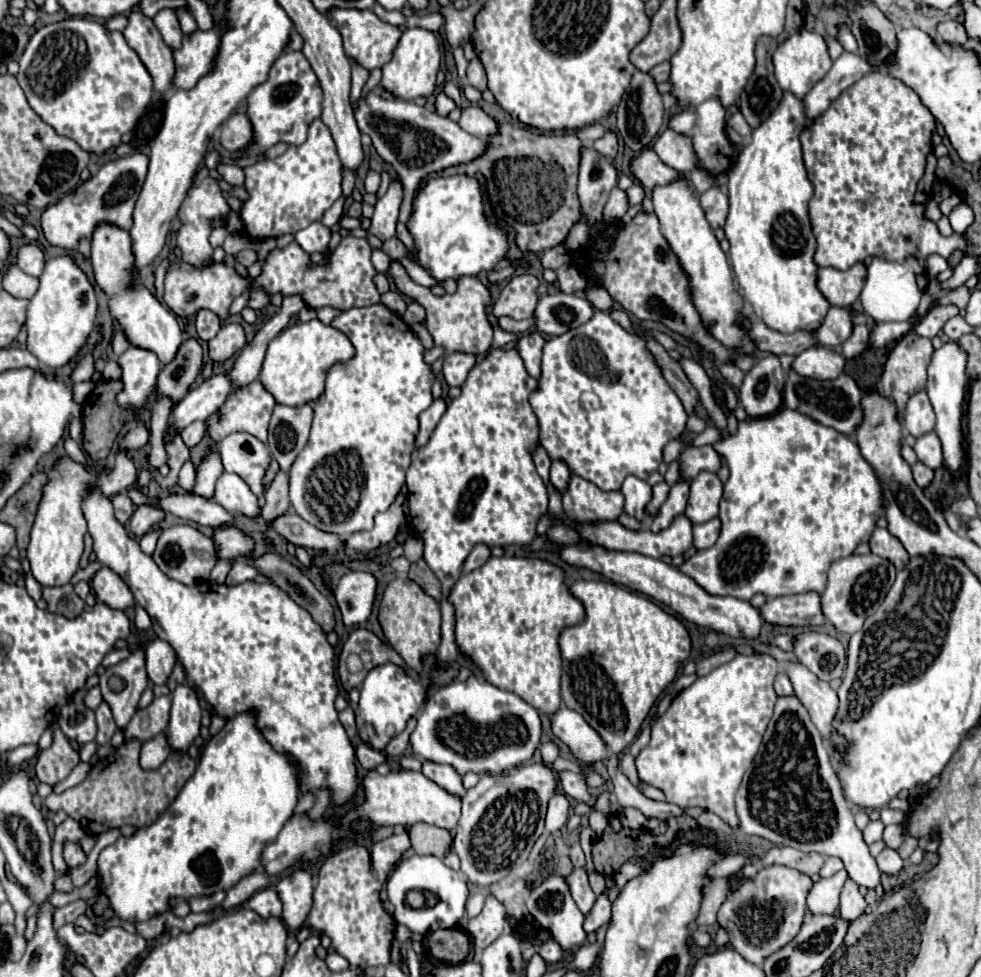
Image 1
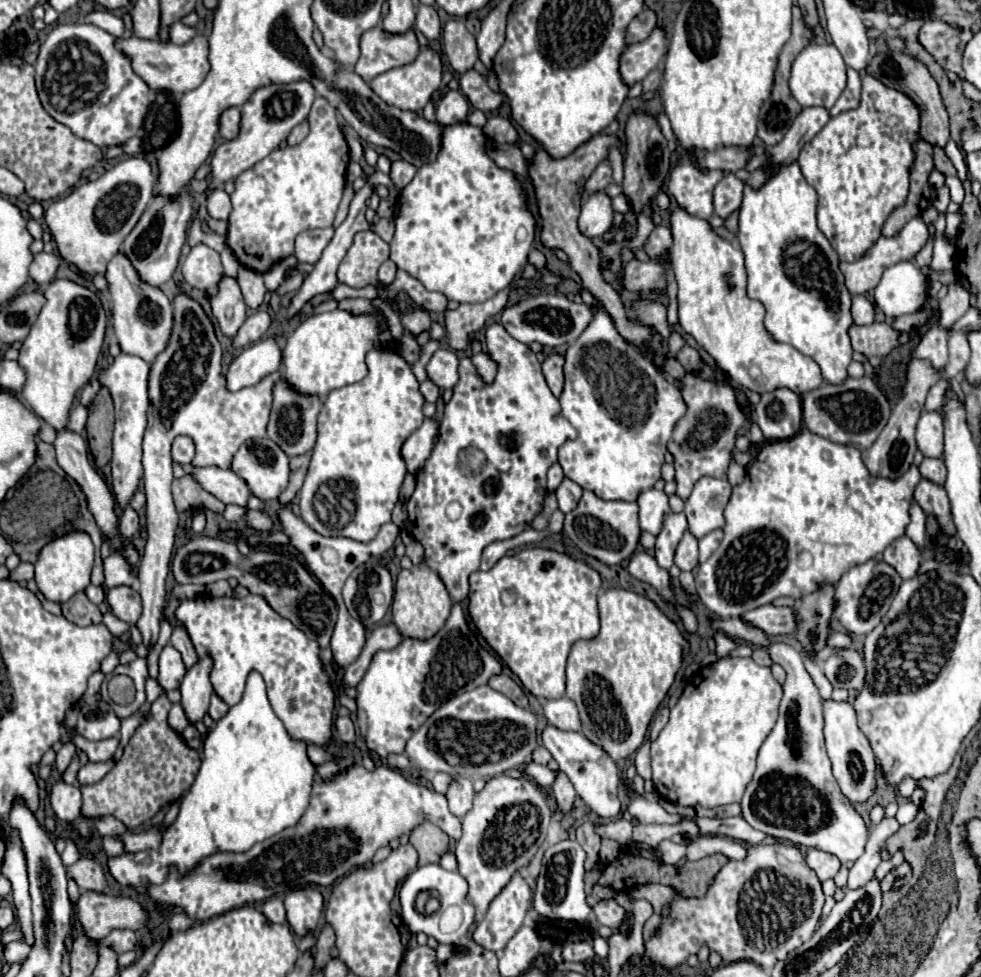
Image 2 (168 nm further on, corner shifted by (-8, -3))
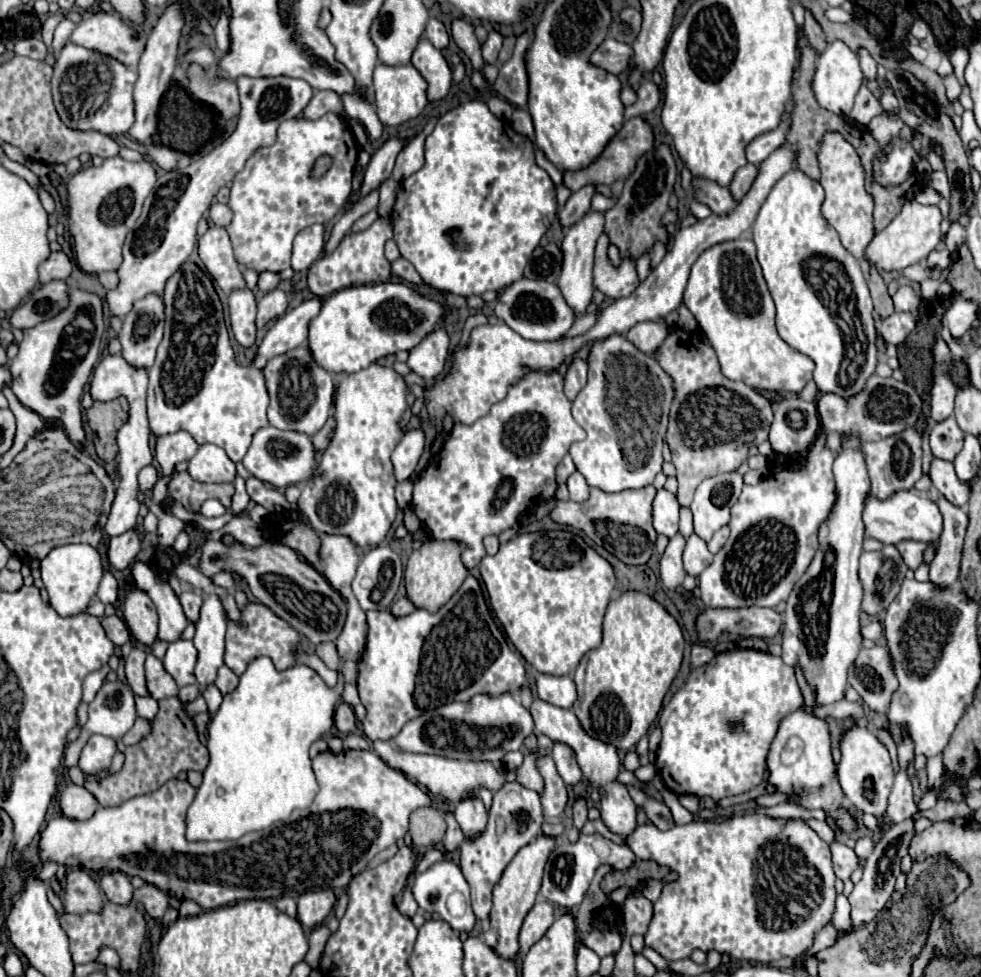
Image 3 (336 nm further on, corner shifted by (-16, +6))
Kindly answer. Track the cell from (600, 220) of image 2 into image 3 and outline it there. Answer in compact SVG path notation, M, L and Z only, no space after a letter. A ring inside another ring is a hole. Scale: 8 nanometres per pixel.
M588 213L584 215L576 225L572 225L566 231L566 237L562 241L562 251L564 251L564 265L562 265L562 275L558 279L558 287L562 291L562 297L566 303L572 307L574 315L580 317L586 313L590 301L592 301L592 265L594 265L594 245L596 239L600 237L604 227L604 215L602 213Z

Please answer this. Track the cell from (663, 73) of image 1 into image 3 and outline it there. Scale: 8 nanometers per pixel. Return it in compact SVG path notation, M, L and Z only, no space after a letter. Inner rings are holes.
M642 81L638 93L636 93L636 101L624 109L624 117L632 119L638 115L646 115L650 111L654 111L660 103L660 93L658 87L652 81Z

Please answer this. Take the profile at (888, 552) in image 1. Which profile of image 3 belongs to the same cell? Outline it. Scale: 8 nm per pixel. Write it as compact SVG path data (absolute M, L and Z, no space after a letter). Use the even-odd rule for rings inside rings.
M902 541L902 543L898 543L896 547L898 547L898 551L902 553L904 563L906 563L912 571L918 569L918 565L922 563L922 553L924 553L926 545L924 545L924 543L918 543L918 541Z

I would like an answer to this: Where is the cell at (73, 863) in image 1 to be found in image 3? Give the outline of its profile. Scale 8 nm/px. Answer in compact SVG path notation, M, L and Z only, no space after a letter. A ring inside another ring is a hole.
M106 873L102 879L100 879L100 889L104 891L106 899L116 903L116 905L130 905L132 903L132 893L134 893L134 887L130 885L128 877L124 873Z

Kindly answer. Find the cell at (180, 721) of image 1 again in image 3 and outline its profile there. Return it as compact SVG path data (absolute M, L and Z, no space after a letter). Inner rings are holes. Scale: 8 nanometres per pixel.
M214 593L206 595L194 635L194 645L198 649L196 679L200 689L214 683L216 671L224 665L226 627L228 627L228 617L222 599Z

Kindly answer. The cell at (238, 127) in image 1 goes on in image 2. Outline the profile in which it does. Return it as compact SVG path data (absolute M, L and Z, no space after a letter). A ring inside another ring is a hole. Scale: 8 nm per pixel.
M228 108L220 118L220 136L224 140L234 140L240 134L240 108Z

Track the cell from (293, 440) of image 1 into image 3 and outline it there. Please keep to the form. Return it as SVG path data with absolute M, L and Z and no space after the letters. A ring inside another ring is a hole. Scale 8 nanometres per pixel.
M308 343L286 351L284 355L272 357L262 369L270 403L268 403L268 423L278 429L292 429L306 435L316 435L328 419L332 407L332 387L334 379L326 373L308 351Z

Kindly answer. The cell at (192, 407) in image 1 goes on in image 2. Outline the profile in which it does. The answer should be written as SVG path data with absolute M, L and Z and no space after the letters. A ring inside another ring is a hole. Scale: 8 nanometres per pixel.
M264 338L250 348L244 348L240 356L234 358L226 372L226 388L236 392L246 386L254 386L264 376L282 368L282 350L274 338Z

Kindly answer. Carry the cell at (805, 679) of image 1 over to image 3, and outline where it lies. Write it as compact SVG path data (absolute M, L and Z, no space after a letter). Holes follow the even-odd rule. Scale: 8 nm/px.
M854 725L852 729L848 729L844 733L840 751L842 751L842 761L838 765L838 779L840 779L840 787L846 795L846 799L862 813L870 813L874 817L884 817L886 807L888 807L888 795L894 785L894 769L892 769L888 751L874 737L872 731L868 731L866 727L860 727L860 725Z

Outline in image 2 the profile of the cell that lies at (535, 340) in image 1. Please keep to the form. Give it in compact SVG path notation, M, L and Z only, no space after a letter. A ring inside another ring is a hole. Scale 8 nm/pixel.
M552 352L544 358L542 362L542 372L544 372L544 378L550 386L550 390L560 396L562 392L562 384L564 384L564 374L562 374L562 364L564 364L564 356Z

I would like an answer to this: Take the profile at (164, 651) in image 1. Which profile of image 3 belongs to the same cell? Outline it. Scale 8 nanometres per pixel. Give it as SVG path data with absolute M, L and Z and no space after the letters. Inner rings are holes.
M178 639L168 645L166 655L162 659L164 669L172 675L172 679L178 683L178 687L196 683L194 677L194 665L196 665L196 647L192 641Z

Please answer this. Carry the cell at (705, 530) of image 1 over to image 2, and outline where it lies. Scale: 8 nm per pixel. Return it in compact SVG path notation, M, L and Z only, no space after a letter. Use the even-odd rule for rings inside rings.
M714 530L704 538L700 538L700 562L708 560L708 556L718 548L720 540L722 540L722 530Z

